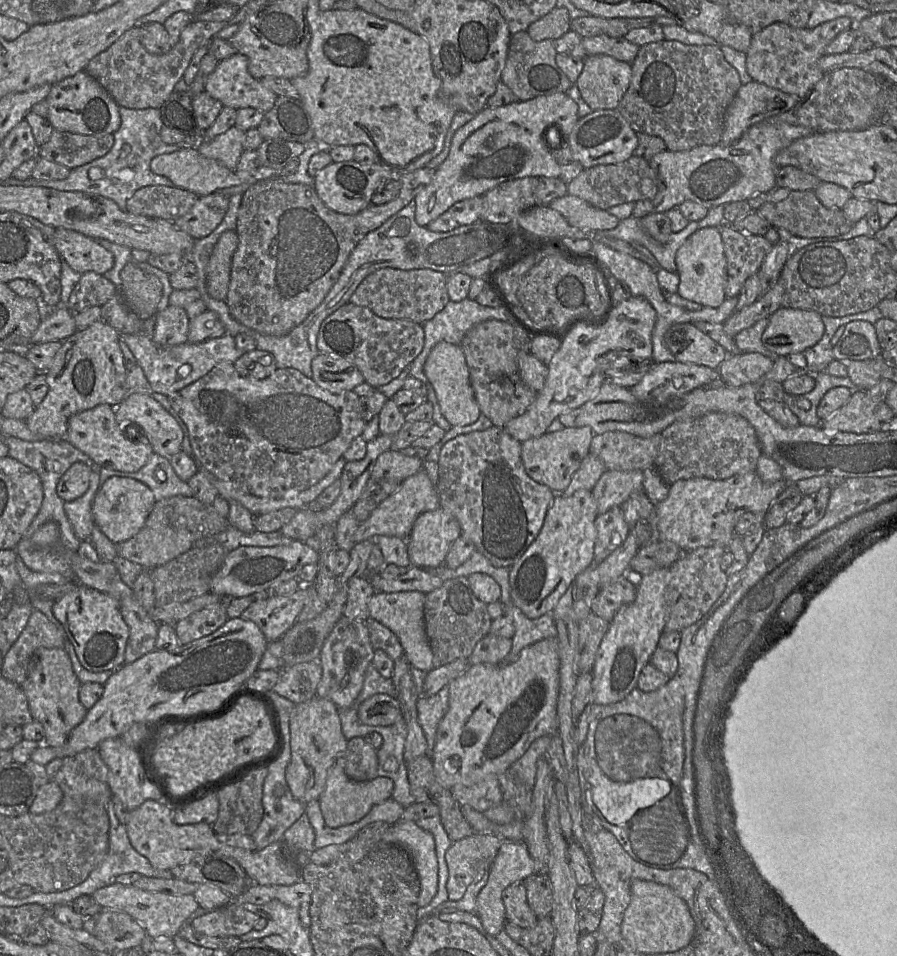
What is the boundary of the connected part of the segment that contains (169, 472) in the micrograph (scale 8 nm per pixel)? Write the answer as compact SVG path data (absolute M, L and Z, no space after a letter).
M153 453L147 463L137 472L121 472L117 470L98 468L99 488L110 477L120 476L136 479L148 486L156 501L172 496L193 496L187 482L182 481L174 472L170 460Z

